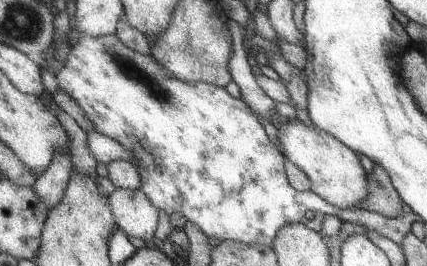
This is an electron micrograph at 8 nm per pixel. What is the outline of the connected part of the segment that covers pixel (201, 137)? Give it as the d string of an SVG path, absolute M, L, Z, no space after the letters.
M115 34L101 37L81 36L77 43L71 48L66 64L57 71L60 88L71 96L79 105L79 108L86 114L86 118L92 123L95 131L106 135L120 143L125 149L133 152L134 158L138 159L140 174L142 175L142 186L140 187L154 202L155 207L172 213L182 213L189 222L197 224L209 237L215 237L221 242L225 240L240 241L246 244L262 243L273 247L278 233L284 225L299 223L305 219L307 211L312 210L318 213L327 213L333 216L337 211L333 205L325 201L320 195L313 191L300 192L291 185L286 170L286 157L273 145L269 139L263 123L259 121L257 114L250 109L250 105L242 98L235 99L227 93L227 89L211 85L205 82L191 84L184 82L174 73L171 73L166 66L161 65L151 53L139 52L118 38Z

